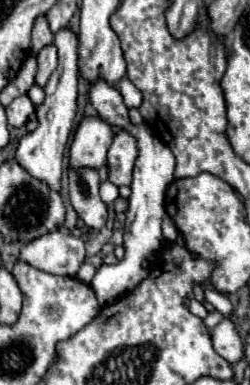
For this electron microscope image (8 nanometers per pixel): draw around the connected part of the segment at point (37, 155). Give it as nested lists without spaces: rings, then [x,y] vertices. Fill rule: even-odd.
[[[62,27],[54,35],[54,45],[58,49],[58,67],[52,73],[50,81],[44,87],[46,99],[42,105],[36,107],[36,119],[38,129],[34,133],[28,133],[20,139],[16,149],[16,161],[36,179],[46,181],[52,189],[60,191],[60,175],[62,175],[62,159],[64,159],[64,147],[68,143],[68,137],[74,127],[74,117],[78,111],[78,39],[76,33],[68,27]]]

